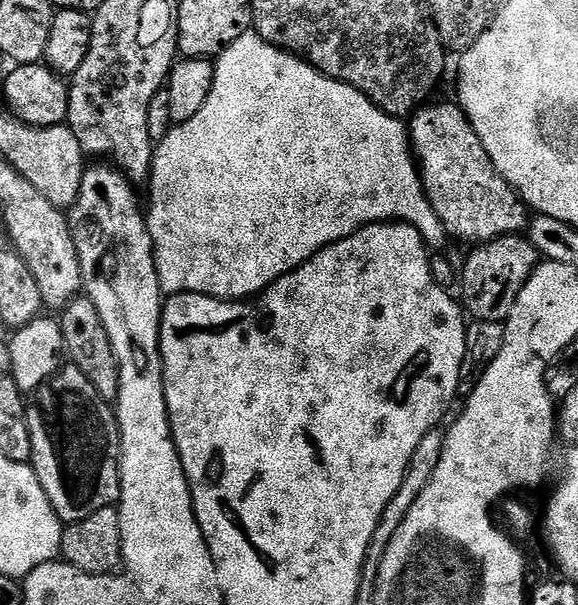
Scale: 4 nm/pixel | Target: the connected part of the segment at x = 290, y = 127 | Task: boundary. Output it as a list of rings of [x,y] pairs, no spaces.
[[[251,30],[240,38],[236,38],[236,42],[232,42],[232,46],[228,46],[216,58],[214,64],[214,81],[212,82],[212,90],[208,94],[208,98],[204,102],[204,106],[200,106],[200,114],[196,114],[196,118],[192,118],[183,124],[175,124],[164,139],[157,141],[154,149],[154,160],[150,163],[150,178],[148,181],[150,187],[150,208],[145,213],[146,224],[150,227],[150,237],[154,243],[154,261],[158,267],[158,277],[162,283],[163,293],[177,294],[179,292],[195,292],[201,296],[214,296],[218,300],[233,300],[235,302],[245,301],[247,298],[257,297],[258,293],[263,292],[265,288],[269,288],[280,277],[289,272],[297,270],[304,262],[308,262],[320,250],[327,248],[329,244],[340,242],[344,238],[348,238],[356,230],[360,230],[369,224],[381,224],[383,222],[397,222],[399,224],[411,224],[416,231],[421,234],[422,239],[427,245],[447,243],[448,237],[444,226],[440,222],[440,218],[436,218],[436,210],[432,210],[432,206],[428,202],[426,192],[422,188],[422,177],[418,171],[418,165],[414,158],[414,153],[410,147],[410,133],[407,125],[403,123],[397,116],[390,116],[384,110],[380,110],[369,100],[364,94],[360,94],[360,90],[356,90],[351,84],[345,84],[339,80],[333,80],[325,76],[320,70],[316,70],[307,60],[303,60],[301,56],[294,56],[290,52],[285,52],[283,48],[272,46],[264,38],[260,38],[258,33]]]

